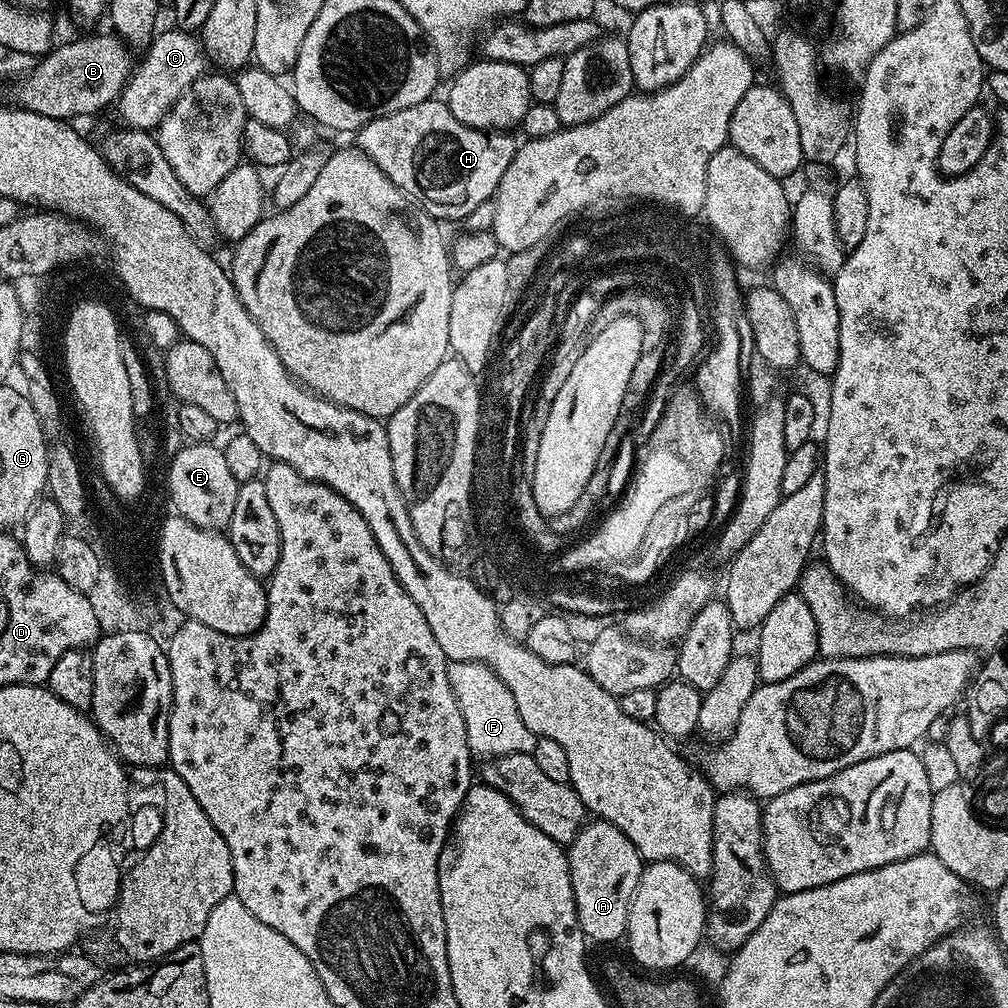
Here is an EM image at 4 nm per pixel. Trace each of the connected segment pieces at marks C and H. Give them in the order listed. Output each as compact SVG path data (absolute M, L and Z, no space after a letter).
M157 31L152 43L143 53L144 61L139 61L132 75L129 76L124 89L120 91L118 109L125 125L130 128L156 130L160 127L165 115L174 106L192 83L205 75L206 57L204 46L191 32Z
M433 98L418 102L418 106L406 106L406 110L398 110L389 116L374 118L355 133L354 144L429 216L440 222L463 222L482 202L495 197L502 174L506 174L506 166L510 166L518 147L518 140L510 135L507 131L484 131L463 125L454 118L443 99Z

